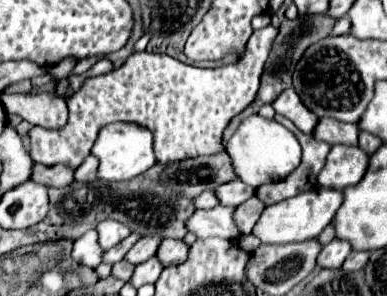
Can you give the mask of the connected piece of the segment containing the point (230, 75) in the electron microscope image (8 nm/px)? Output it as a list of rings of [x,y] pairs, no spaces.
[[[273,26],[255,30],[237,62],[209,70],[183,64],[163,54],[149,54],[147,51],[134,53],[123,68],[105,76],[87,78],[81,88],[73,92],[73,96],[67,100],[69,120],[63,128],[33,126],[29,132],[29,154],[43,166],[63,162],[77,168],[91,154],[99,130],[119,120],[149,124],[149,130],[155,134],[155,150],[165,154],[157,156],[157,162],[161,164],[217,154],[223,150],[221,136],[229,120],[243,112],[259,90],[263,64],[271,52],[275,36],[277,28]]]

